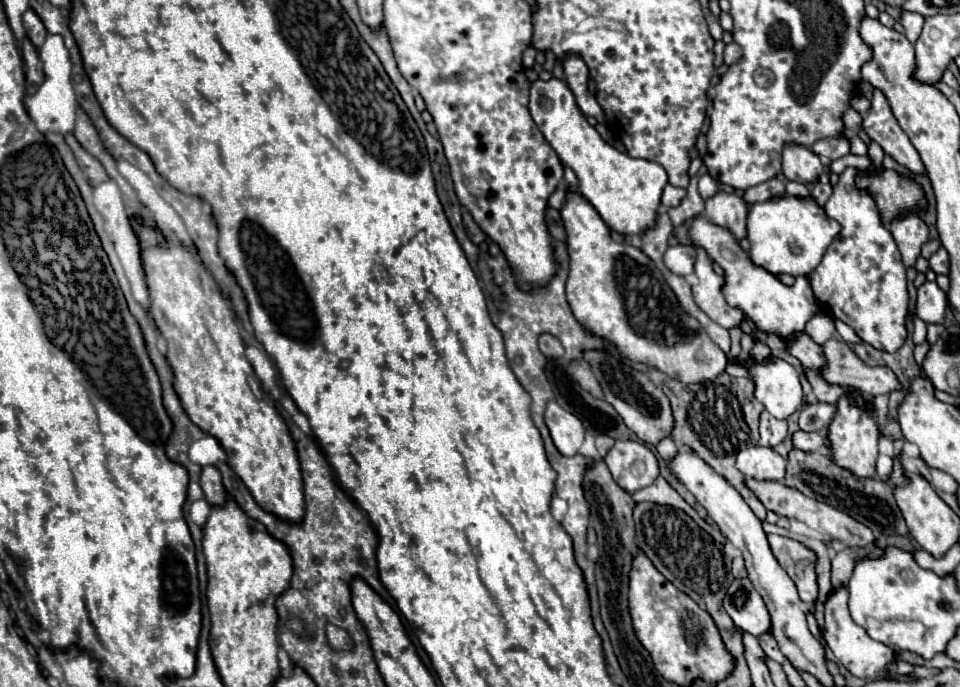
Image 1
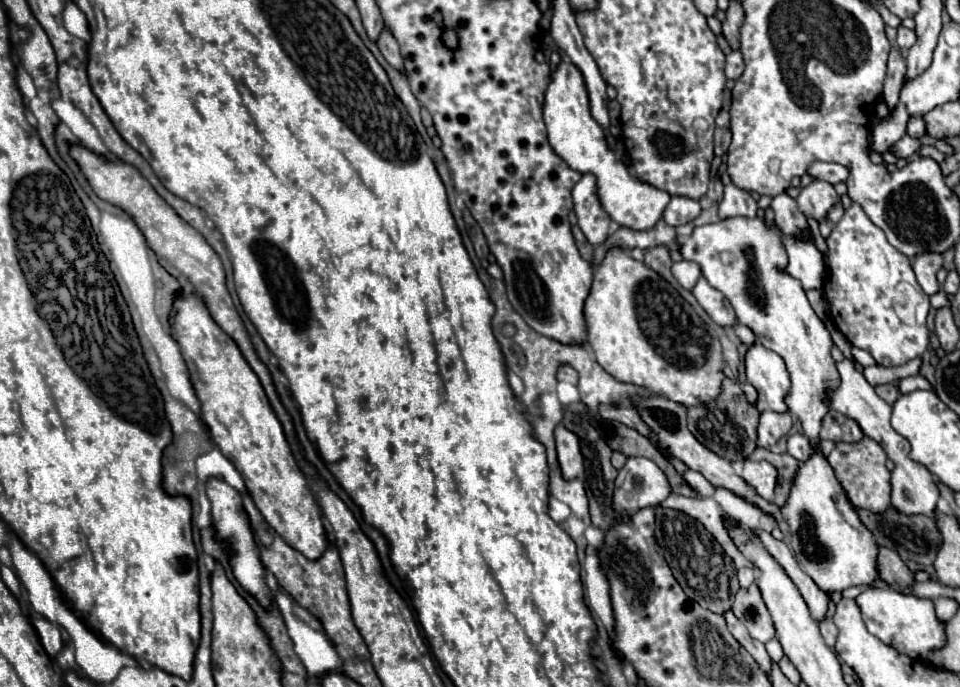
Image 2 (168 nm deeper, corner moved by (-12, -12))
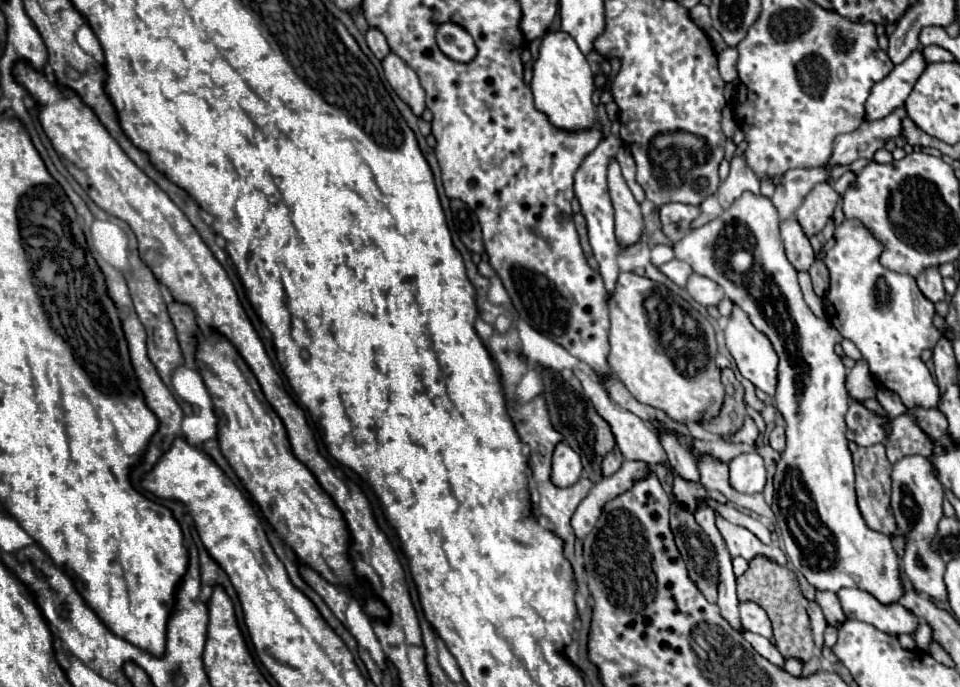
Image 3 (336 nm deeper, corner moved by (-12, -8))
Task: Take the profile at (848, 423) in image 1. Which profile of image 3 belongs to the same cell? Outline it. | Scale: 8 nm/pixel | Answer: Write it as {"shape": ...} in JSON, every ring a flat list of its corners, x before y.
{"shape":[[877,443,871,447,859,447,853,453,855,463,855,489,857,489,857,503,861,509,863,519,867,525,879,533,893,533,897,529,895,517,889,509,889,489,891,489,891,463,885,457,885,445]]}

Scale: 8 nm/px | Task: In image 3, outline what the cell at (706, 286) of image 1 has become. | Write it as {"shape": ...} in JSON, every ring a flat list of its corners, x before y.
{"shape":[[693,273,687,281,687,293,697,301,701,303,703,307,717,307,719,301,725,297,723,295,723,289,715,283,715,281,709,281,707,277,701,277,699,273]]}

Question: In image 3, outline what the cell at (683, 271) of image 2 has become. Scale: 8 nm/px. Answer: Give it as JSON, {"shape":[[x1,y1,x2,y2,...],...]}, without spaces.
{"shape":[[673,259,673,261,665,263,665,265,661,265,659,269,661,269,661,271,663,271,663,273,673,281,673,283,677,283,679,287,685,287,689,275,693,273,691,265,683,263,683,261,677,261,677,259]]}

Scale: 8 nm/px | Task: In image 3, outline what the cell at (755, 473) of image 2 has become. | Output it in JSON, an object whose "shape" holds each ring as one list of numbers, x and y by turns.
{"shape":[[743,453,729,463,731,485,739,493,763,493,767,483,765,463,757,453]]}

